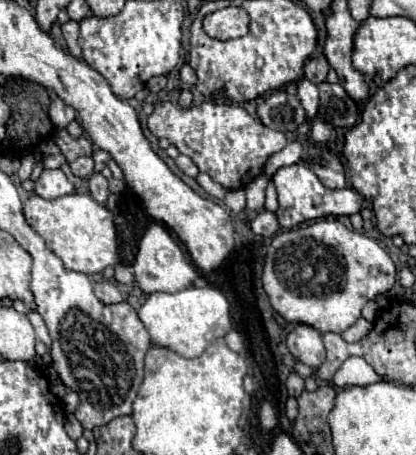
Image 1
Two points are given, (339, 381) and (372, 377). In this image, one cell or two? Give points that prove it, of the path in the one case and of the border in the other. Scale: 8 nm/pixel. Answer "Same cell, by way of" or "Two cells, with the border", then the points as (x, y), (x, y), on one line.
Same cell, by way of (355, 373)

